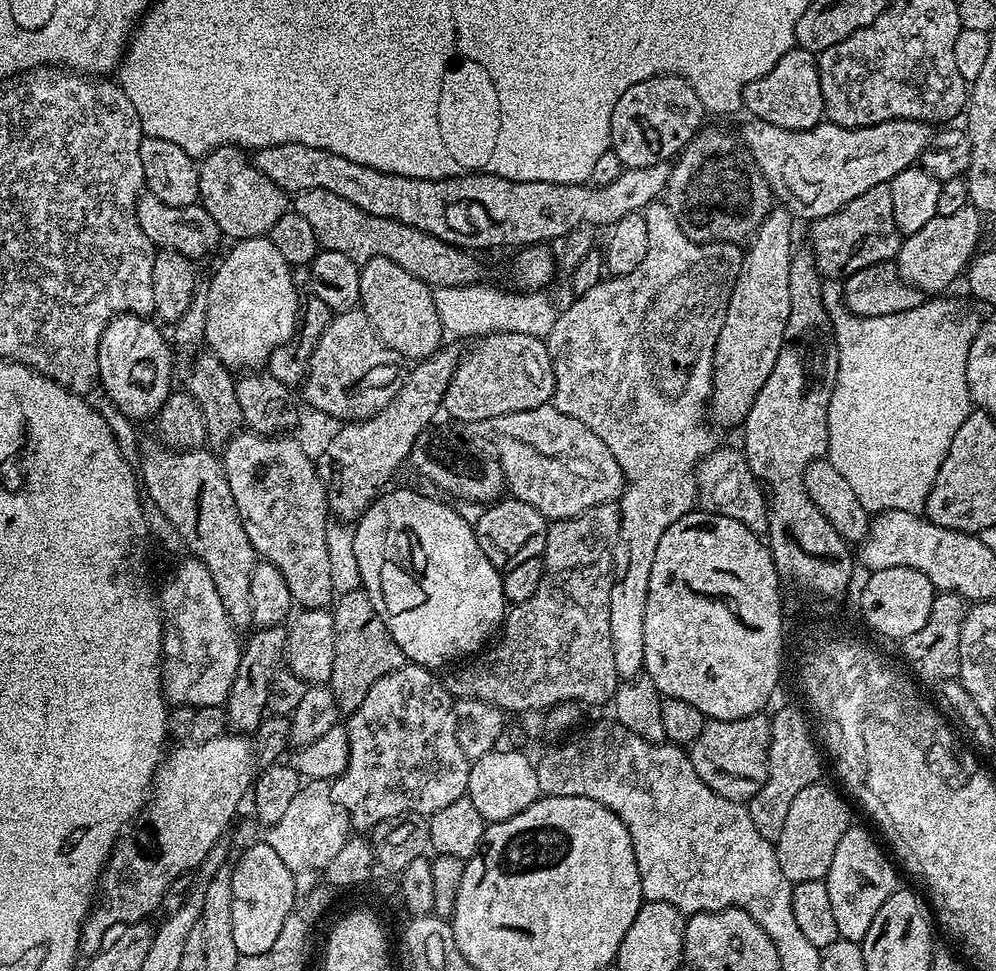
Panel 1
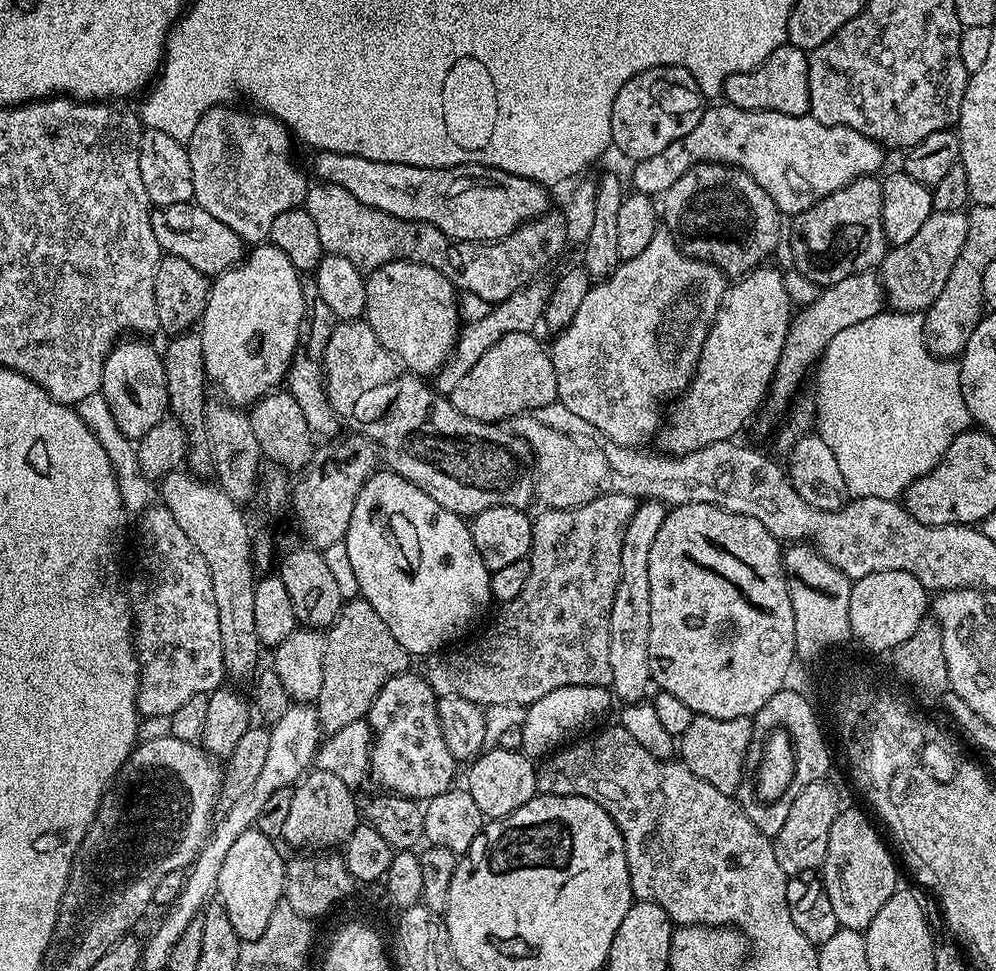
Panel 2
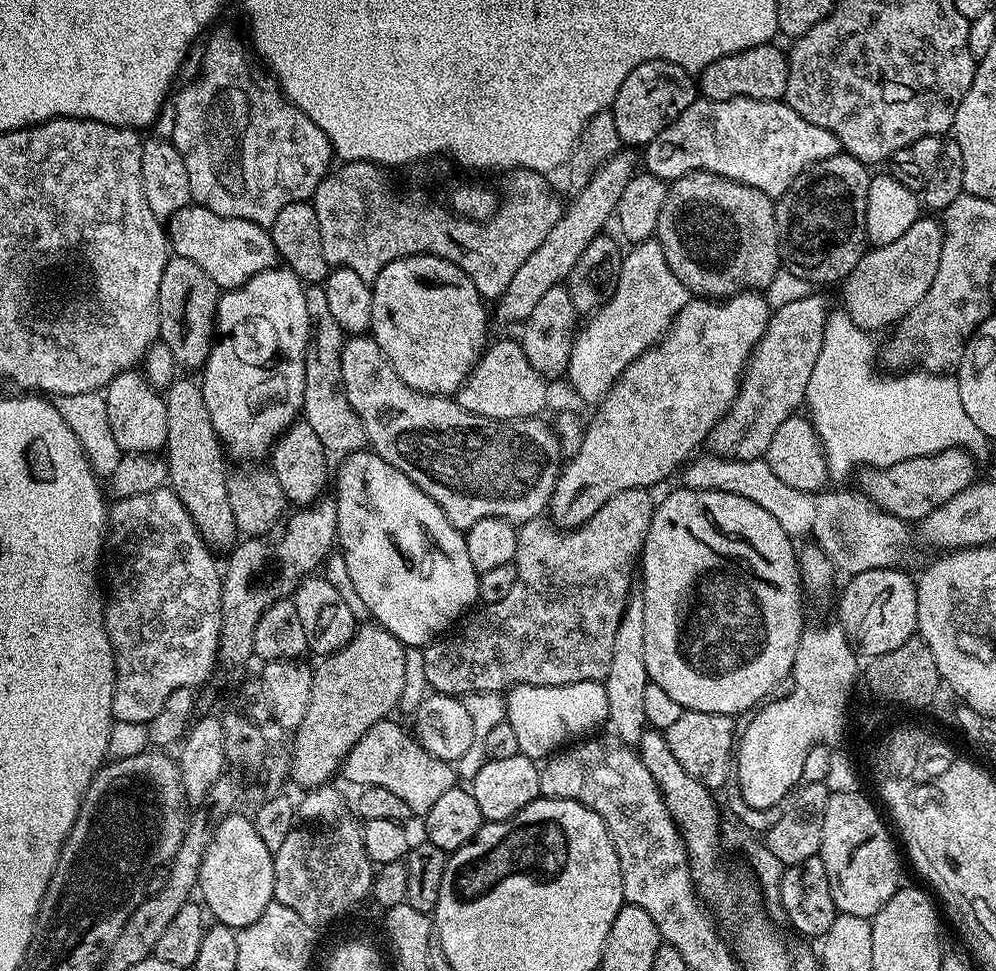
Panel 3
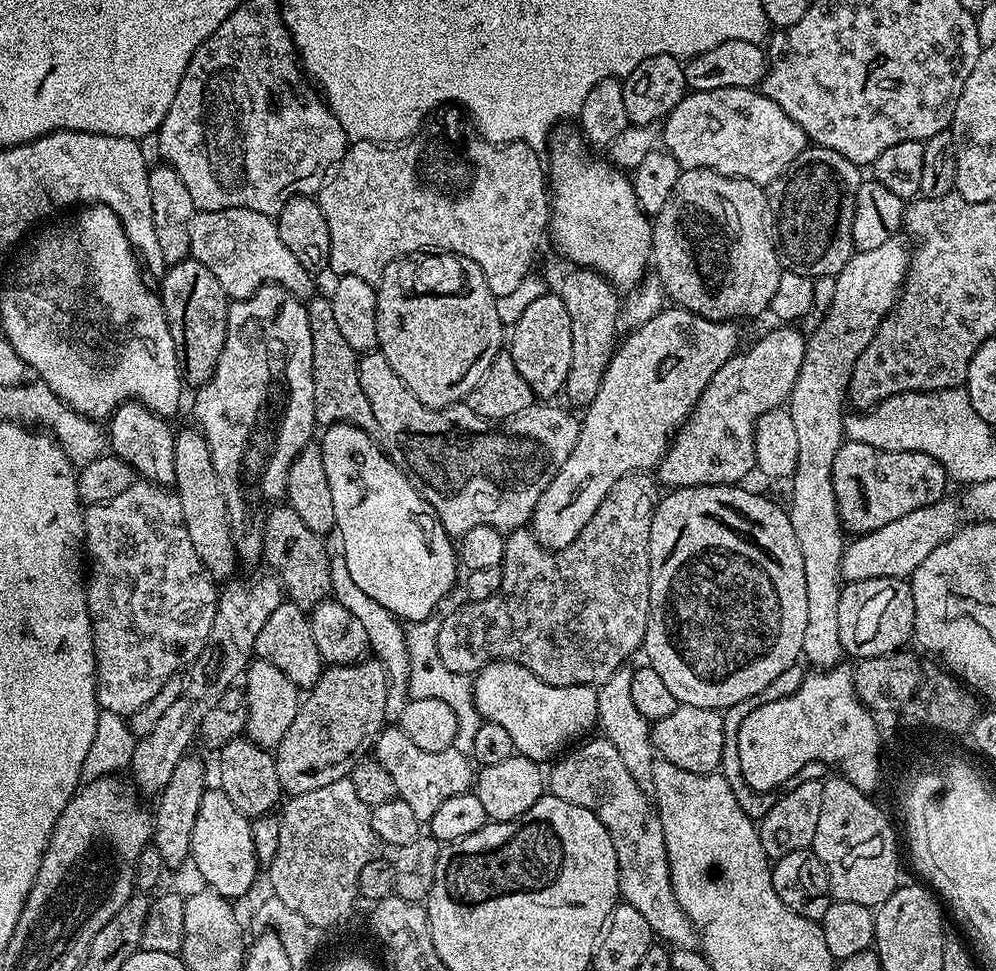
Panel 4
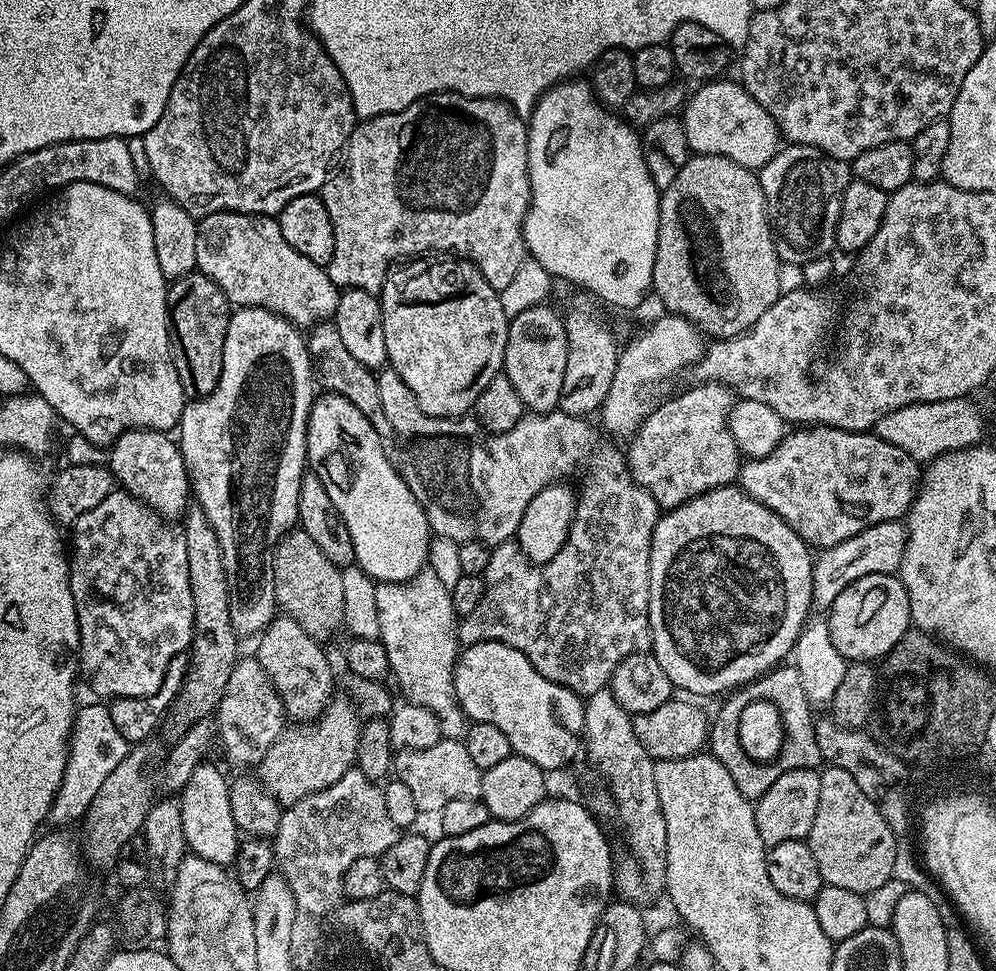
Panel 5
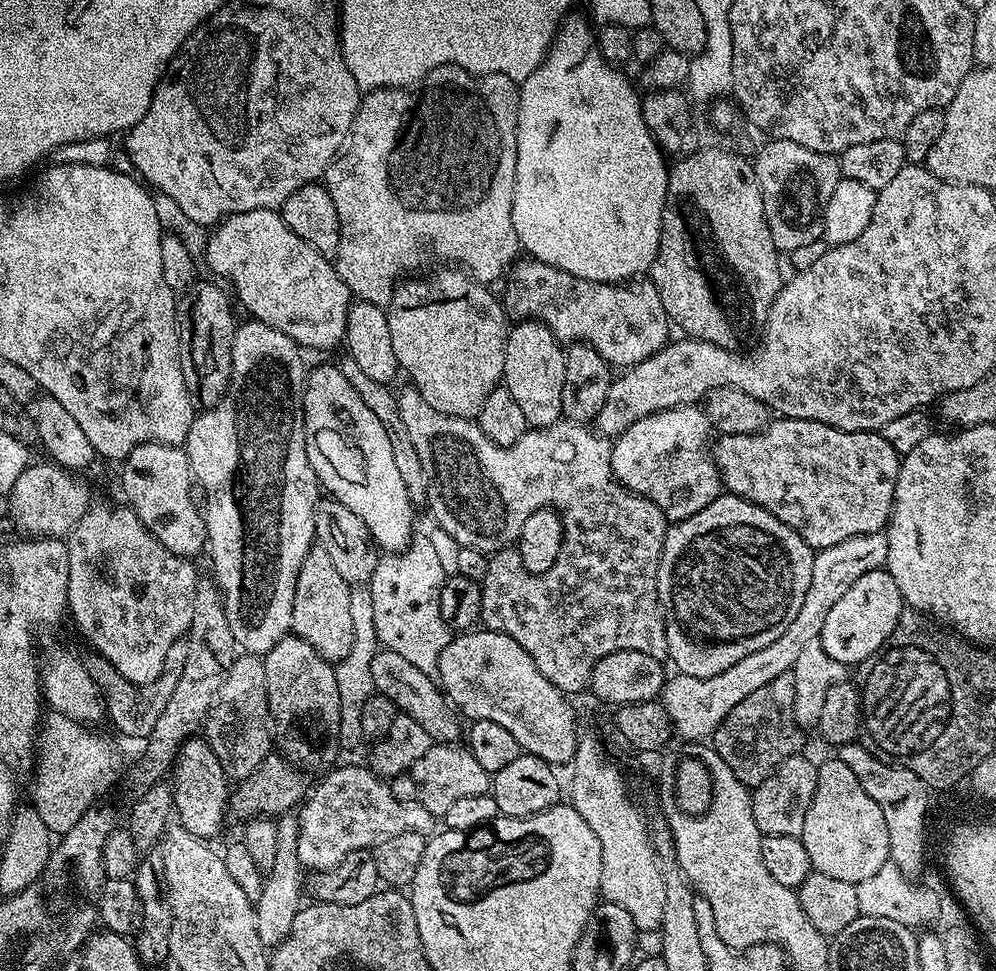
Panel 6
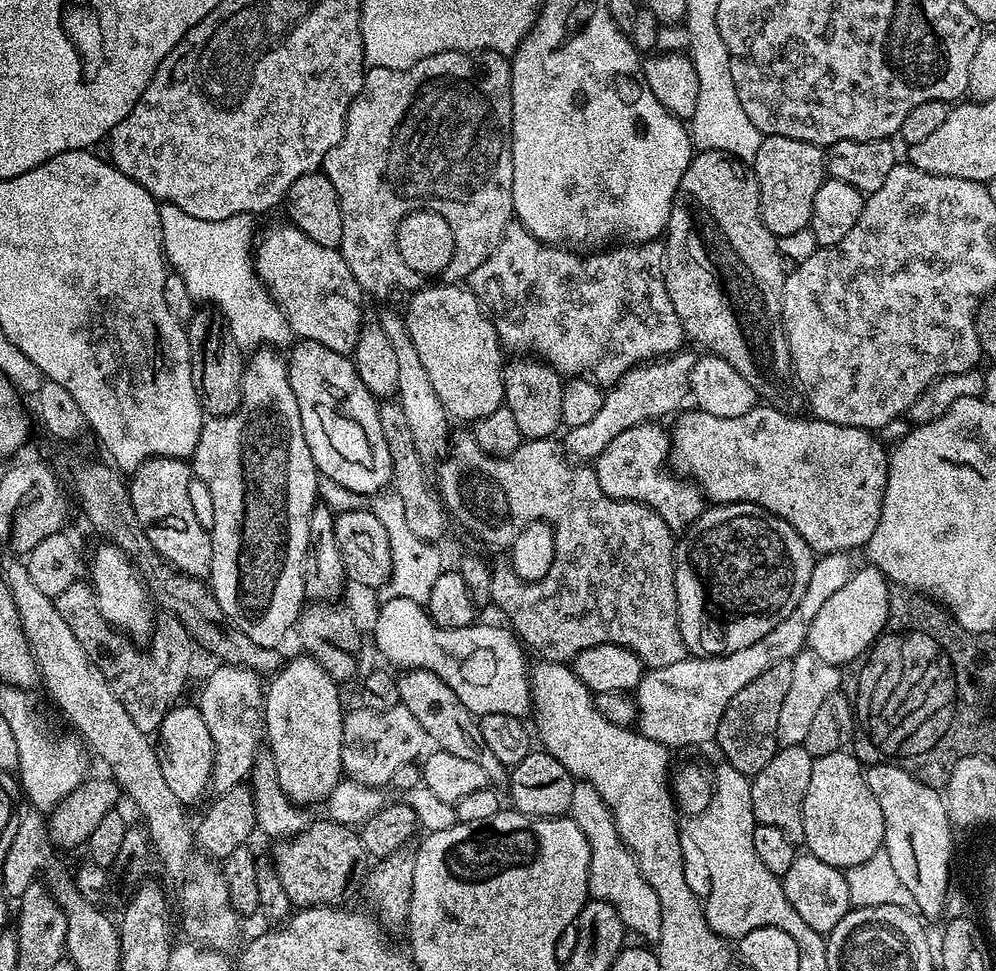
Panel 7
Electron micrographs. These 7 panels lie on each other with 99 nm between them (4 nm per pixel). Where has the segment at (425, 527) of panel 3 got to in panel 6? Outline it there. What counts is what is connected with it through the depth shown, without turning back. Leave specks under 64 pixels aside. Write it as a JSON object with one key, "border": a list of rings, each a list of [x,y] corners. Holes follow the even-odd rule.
{"border":[[[335,363],[320,364],[304,377],[304,433],[306,454],[321,489],[366,522],[377,549],[385,553],[406,549],[414,536],[414,505],[394,463],[386,426],[358,398],[358,390]]]}

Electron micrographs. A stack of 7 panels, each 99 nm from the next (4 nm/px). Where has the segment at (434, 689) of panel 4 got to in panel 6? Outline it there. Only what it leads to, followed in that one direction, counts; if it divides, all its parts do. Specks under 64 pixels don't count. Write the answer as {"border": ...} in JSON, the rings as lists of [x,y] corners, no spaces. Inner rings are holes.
{"border":[[[418,536],[405,550],[381,555],[366,586],[373,603],[377,643],[394,650],[429,674],[436,672],[438,658],[452,637],[451,628],[443,621],[438,603],[438,595],[447,577],[433,545]]]}

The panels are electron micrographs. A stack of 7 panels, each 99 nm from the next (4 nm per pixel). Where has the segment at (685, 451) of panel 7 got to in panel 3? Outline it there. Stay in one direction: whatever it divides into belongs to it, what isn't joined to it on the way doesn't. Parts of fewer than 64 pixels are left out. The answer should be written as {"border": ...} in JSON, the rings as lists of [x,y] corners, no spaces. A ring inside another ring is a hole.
{"border":[[[951,448],[942,450],[938,454],[910,458],[889,468],[865,471],[858,488],[879,508],[894,514],[899,520],[919,522],[946,502],[950,502],[950,498],[962,494],[962,490],[977,483],[976,464],[978,464],[977,457],[968,449]]]}

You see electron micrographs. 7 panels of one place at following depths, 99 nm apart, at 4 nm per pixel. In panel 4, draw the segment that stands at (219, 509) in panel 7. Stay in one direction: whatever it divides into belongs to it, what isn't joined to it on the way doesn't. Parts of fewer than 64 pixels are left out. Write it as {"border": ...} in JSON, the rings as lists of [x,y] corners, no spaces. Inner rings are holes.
{"border":[[[263,284],[245,300],[232,300],[228,306],[228,333],[218,366],[208,383],[199,385],[197,392],[200,393],[192,408],[196,415],[194,424],[206,438],[210,458],[214,462],[214,474],[218,474],[218,482],[222,486],[236,559],[241,565],[261,563],[264,529],[258,523],[260,500],[276,502],[279,496],[281,499],[285,495],[290,462],[310,443],[312,428],[317,427],[312,343],[305,301],[287,292],[281,284]]]}

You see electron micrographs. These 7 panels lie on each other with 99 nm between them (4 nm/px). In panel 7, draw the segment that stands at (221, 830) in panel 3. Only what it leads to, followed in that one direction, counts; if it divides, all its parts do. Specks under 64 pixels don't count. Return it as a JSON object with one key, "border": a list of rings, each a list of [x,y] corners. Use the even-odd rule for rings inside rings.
{"border":[[[185,702],[177,703],[162,718],[158,743],[155,745],[156,757],[162,766],[162,778],[178,802],[191,806],[205,791],[209,791],[212,782],[212,763],[214,762],[214,742],[210,742],[210,730],[202,719],[199,707],[192,708]]]}

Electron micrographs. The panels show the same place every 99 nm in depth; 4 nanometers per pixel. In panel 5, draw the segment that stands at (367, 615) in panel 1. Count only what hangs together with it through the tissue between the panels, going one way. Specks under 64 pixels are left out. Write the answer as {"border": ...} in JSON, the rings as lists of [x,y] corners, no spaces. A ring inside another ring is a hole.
{"border":[[[347,695],[339,696],[329,700],[323,714],[315,720],[285,727],[260,759],[258,779],[280,805],[296,804],[318,790],[326,790],[326,786],[334,786],[342,774],[353,771],[362,717]]]}

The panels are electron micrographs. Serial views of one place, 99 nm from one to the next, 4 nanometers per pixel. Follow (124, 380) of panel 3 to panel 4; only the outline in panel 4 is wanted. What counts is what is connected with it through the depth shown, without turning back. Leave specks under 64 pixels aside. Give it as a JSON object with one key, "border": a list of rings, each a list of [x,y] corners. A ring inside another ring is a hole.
{"border":[[[129,402],[119,404],[106,424],[106,436],[110,441],[111,451],[125,460],[133,473],[140,472],[145,481],[161,486],[175,485],[174,478],[174,428],[169,421],[156,412],[152,412],[145,404]]]}

